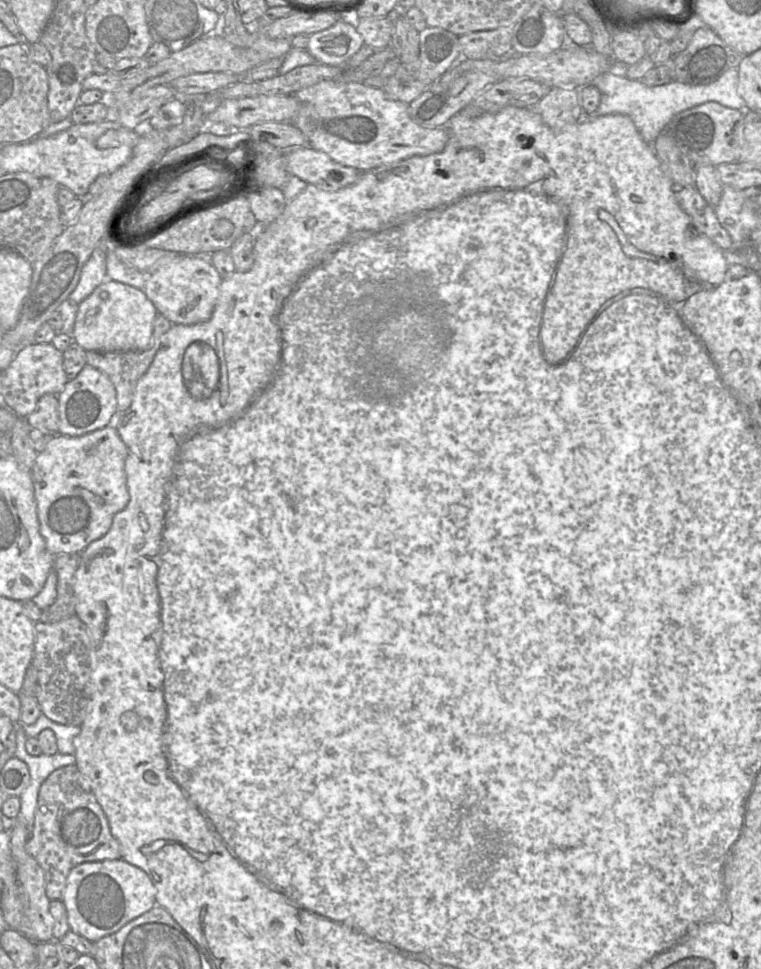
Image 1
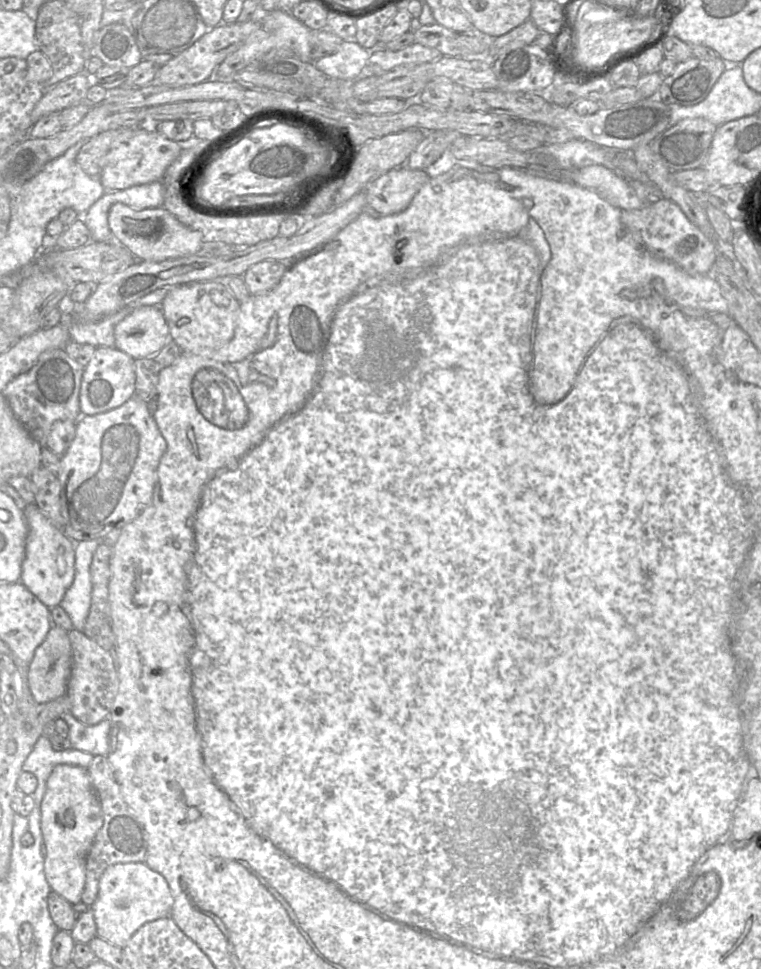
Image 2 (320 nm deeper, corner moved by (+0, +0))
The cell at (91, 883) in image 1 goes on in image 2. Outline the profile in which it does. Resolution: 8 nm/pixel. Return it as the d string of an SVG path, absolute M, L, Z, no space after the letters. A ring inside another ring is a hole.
M144 862L110 865L99 880L99 890L91 908L97 936L124 948L133 934L145 923L169 916L174 898L166 879Z

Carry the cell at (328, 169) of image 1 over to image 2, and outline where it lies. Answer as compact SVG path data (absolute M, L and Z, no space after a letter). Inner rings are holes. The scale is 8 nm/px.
M406 165L395 167L366 187L367 209L380 215L402 212L430 179L424 169L413 170Z

